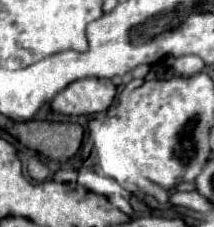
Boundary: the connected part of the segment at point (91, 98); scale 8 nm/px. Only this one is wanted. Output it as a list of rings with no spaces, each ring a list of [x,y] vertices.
[[[79,79],[55,95],[51,101],[51,111],[63,115],[101,113],[113,103],[115,93],[117,87],[111,79]]]

